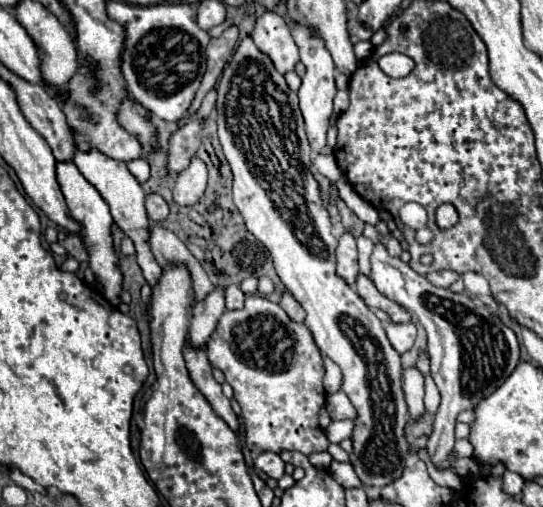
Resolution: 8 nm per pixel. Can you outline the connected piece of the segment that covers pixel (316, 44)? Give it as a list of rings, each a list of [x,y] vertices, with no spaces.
[[[290,21],[290,31],[300,47],[300,61],[306,65],[306,75],[302,77],[302,87],[298,91],[300,97],[300,109],[306,121],[306,133],[310,139],[310,145],[316,153],[332,153],[332,149],[326,145],[326,131],[330,127],[330,119],[334,115],[332,101],[336,95],[336,83],[334,83],[334,61],[328,49],[324,49],[324,41],[316,37],[316,29],[308,29],[308,25],[296,25],[296,21]]]

